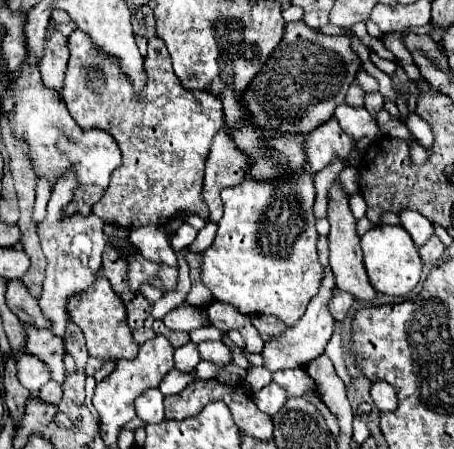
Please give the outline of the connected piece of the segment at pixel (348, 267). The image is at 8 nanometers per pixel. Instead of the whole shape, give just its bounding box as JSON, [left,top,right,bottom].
[327,180,375,300]

